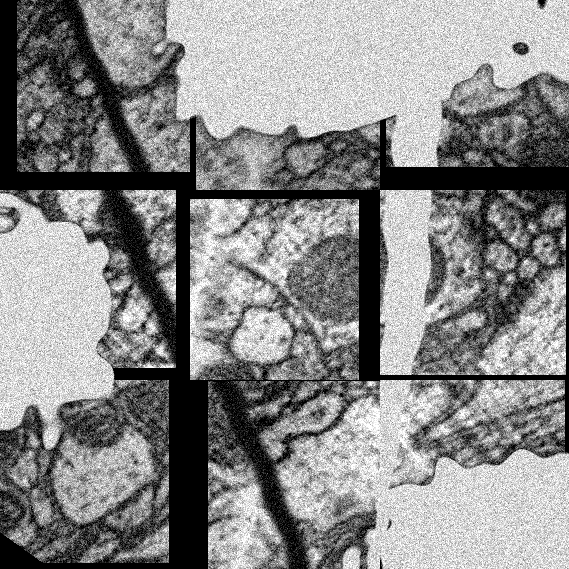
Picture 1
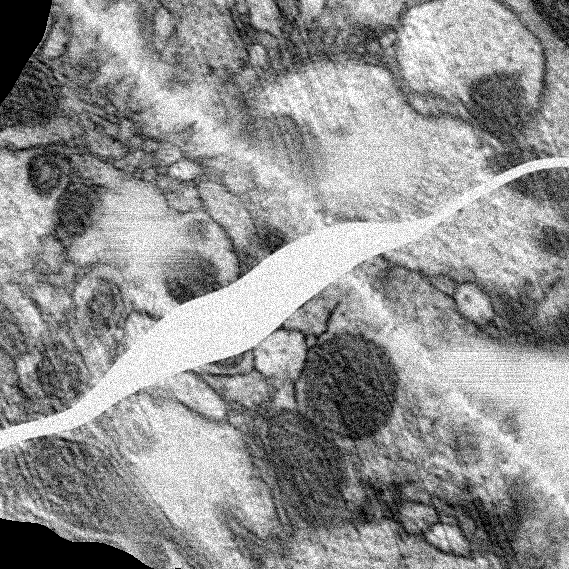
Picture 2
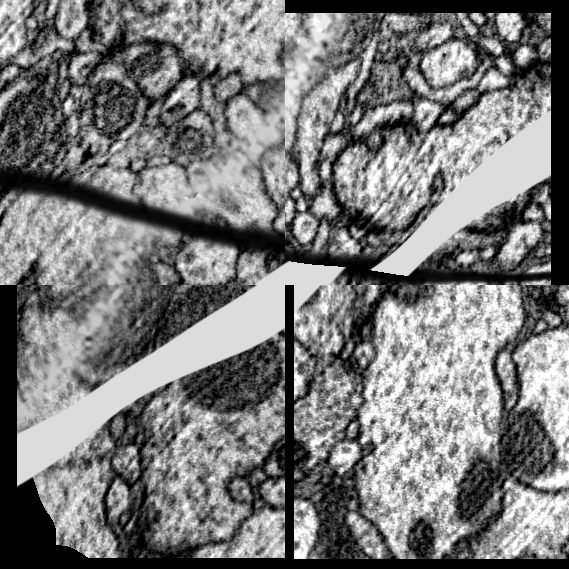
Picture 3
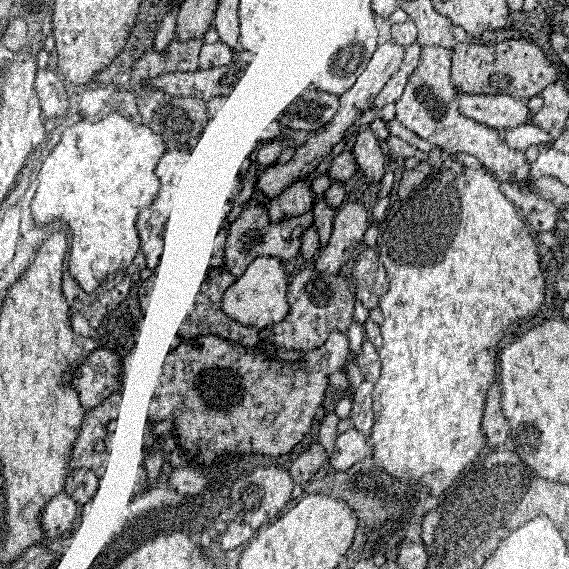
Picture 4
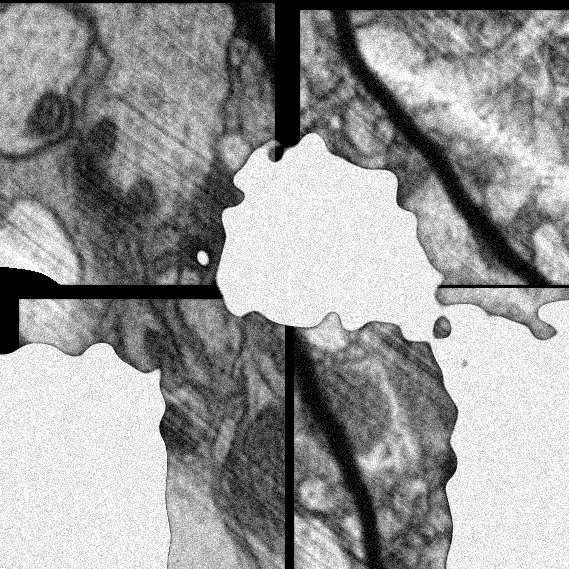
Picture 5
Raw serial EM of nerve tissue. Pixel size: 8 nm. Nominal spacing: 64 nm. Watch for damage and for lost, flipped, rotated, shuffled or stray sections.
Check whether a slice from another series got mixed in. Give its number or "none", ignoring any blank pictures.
none

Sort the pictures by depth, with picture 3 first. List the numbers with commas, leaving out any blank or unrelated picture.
3, 2, 5, 1, 4

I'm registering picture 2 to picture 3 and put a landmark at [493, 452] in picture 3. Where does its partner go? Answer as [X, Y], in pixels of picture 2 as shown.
[502, 148]

